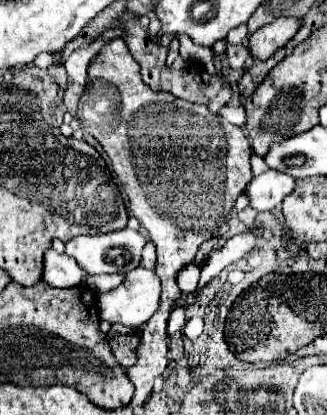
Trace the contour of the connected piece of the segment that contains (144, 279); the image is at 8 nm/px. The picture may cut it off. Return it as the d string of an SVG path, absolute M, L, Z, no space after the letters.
M137 267L137 269L133 269L125 275L125 281L117 289L113 289L109 293L103 293L97 299L99 317L107 319L111 323L127 325L127 327L141 327L159 309L159 297L161 297L161 281L155 275L155 271L145 269L145 267Z

